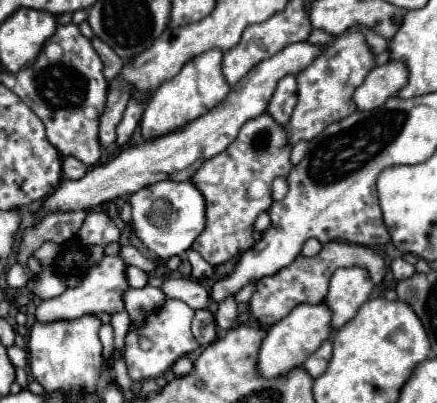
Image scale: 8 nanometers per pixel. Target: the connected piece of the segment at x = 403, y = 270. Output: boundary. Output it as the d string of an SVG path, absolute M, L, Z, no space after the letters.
M404 257L392 259L390 269L392 269L392 273L394 273L394 279L398 279L398 281L400 281L400 279L408 279L408 277L414 275L414 265L410 265L408 261L404 261Z

